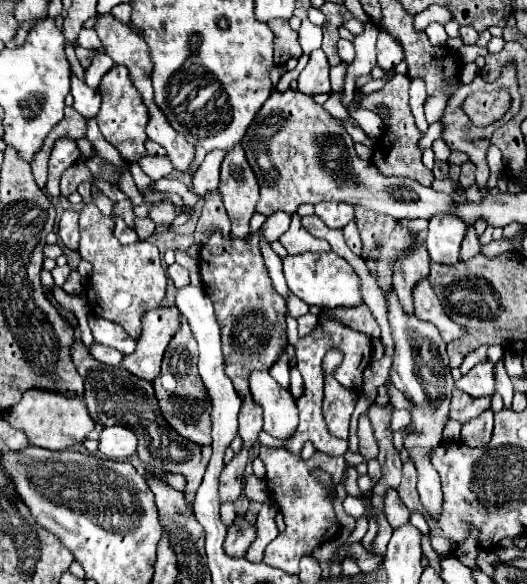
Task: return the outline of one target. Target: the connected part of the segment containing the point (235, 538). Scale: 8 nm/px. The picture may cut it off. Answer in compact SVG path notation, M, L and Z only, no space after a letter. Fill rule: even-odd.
M236 518L234 524L228 528L228 536L224 542L226 554L234 556L234 558L242 558L246 554L248 544L252 542L252 538L256 538L254 524L248 524L244 518ZM236 544L244 544L244 546L236 546Z

